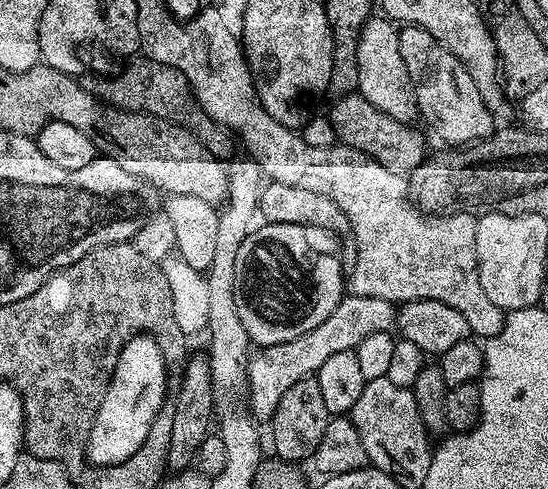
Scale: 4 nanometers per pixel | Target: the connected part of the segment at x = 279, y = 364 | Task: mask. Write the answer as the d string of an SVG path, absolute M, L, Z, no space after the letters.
M350 293L343 298L342 304L334 310L332 317L316 325L316 329L287 343L255 350L248 359L248 407L253 418L258 421L273 419L276 405L280 405L280 397L284 397L284 393L288 393L288 389L292 389L296 381L311 378L318 372L320 365L324 365L324 361L332 357L332 353L353 351L360 345L360 341L364 341L364 337L368 337L368 333L390 331L395 323L395 304L380 297L360 297Z

